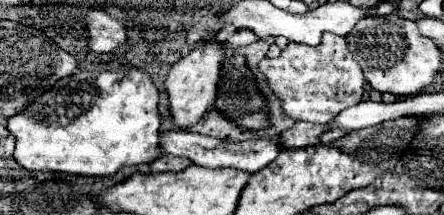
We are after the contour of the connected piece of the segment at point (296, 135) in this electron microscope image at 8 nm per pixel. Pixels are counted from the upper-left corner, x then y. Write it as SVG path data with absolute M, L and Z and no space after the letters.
M299 121L291 129L281 133L281 143L285 149L295 149L295 147L307 147L319 143L319 135L325 131L325 125L313 125Z

